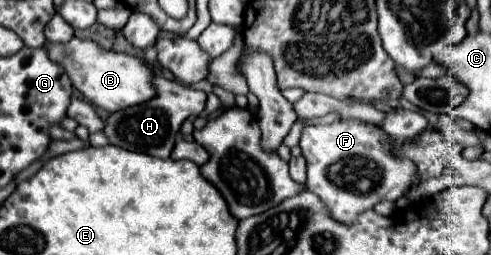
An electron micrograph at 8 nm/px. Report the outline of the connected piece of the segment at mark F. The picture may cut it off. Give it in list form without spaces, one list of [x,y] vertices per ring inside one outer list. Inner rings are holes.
[[[354,119],[306,127],[300,137],[300,149],[308,165],[308,189],[318,193],[330,207],[332,217],[342,223],[354,223],[358,213],[372,209],[380,201],[404,197],[418,179],[414,163],[390,153],[390,145],[380,127]]]

